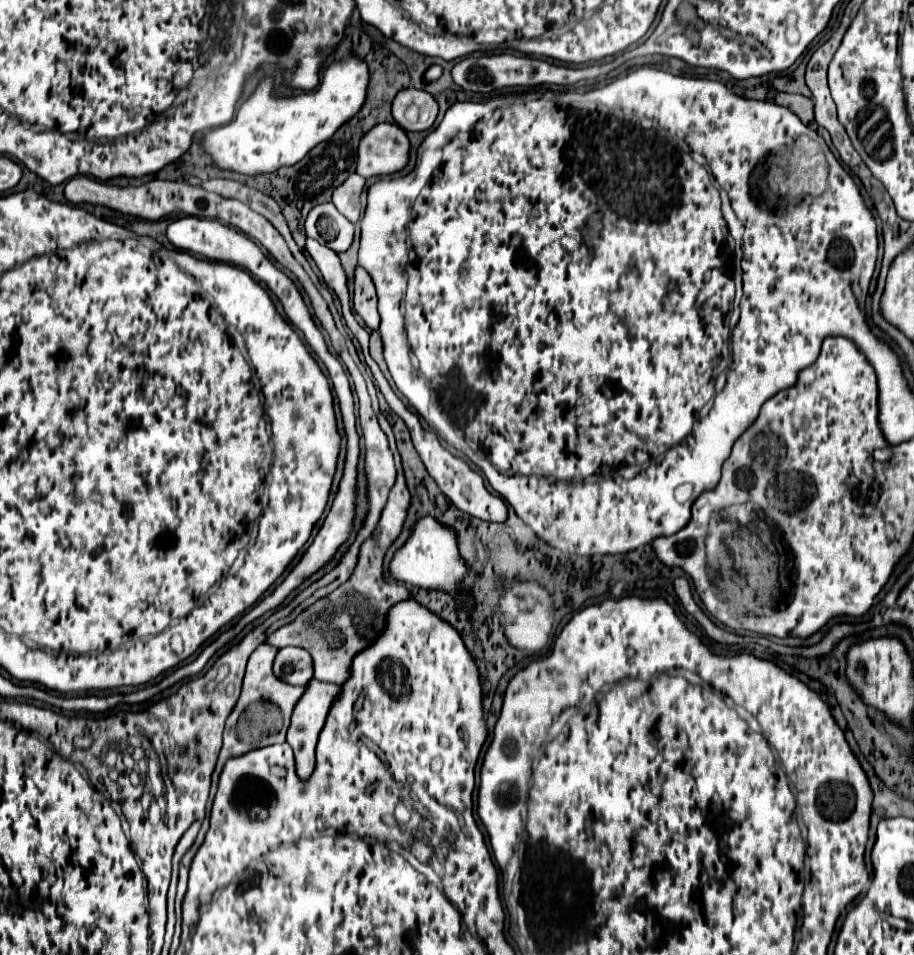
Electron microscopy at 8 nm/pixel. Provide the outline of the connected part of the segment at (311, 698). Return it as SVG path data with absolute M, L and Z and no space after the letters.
M313 678L313 682L307 684L307 690L301 698L301 702L295 706L293 710L293 718L291 718L291 726L289 726L289 734L287 734L287 742L295 752L295 766L297 766L297 776L301 780L309 778L313 772L313 756L315 756L315 746L317 746L317 738L321 728L325 726L329 708L333 706L333 702L337 700L337 696L341 694L341 686L337 684L329 684L329 682L319 682Z

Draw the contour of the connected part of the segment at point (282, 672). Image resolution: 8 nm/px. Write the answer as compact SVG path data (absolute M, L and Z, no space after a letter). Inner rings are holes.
M281 648L273 670L283 682L305 686L313 678L313 658L303 648Z

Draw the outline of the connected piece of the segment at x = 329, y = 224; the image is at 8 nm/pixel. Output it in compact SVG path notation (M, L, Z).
M329 202L315 206L305 220L307 236L329 246L335 252L345 252L353 244L355 228L343 214Z

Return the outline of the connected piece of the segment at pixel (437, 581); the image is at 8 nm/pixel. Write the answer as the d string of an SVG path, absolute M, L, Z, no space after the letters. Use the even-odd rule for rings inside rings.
M427 516L423 518L423 522L417 524L417 530L413 532L405 548L399 550L391 560L391 574L395 580L409 582L411 586L421 586L425 590L449 588L451 594L457 594L457 602L467 602L469 606L473 606L473 600L457 590L457 582L463 578L467 570L465 562L461 562L459 558L461 556L457 554L457 540L453 538L453 530L449 530L449 526L443 526Z

